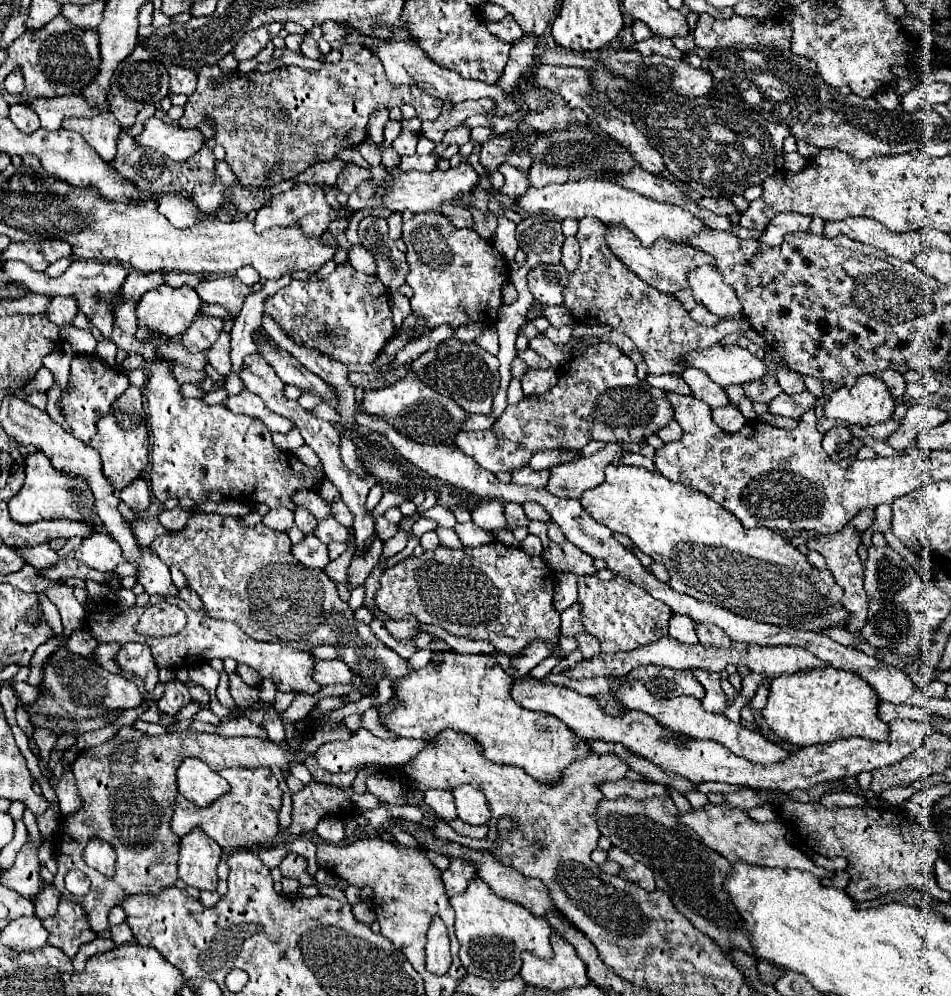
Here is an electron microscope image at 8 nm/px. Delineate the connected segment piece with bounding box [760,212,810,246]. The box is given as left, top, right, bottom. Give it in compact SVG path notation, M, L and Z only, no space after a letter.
M788 212L788 214L778 214L772 218L772 222L766 226L764 234L760 236L760 242L768 246L778 246L786 234L790 232L806 232L810 226L810 216Z

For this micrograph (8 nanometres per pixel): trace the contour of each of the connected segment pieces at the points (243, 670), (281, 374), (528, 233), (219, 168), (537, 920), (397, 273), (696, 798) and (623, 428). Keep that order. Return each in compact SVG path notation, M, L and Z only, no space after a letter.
M238 664L238 674L240 678L250 686L250 688L258 688L262 682L262 676L258 676L258 672L254 672L254 668L248 668L246 664Z
M260 330L260 334L264 336L264 340L256 340L258 352L276 370L278 378L284 384L294 384L294 386L300 386L300 388L304 388L304 390L308 390L312 394L318 394L330 406L336 404L334 388L330 388L330 384L326 384L324 380L314 376L302 364L298 364L298 360L294 360L294 356L290 356L290 352L276 346L274 340L270 340L270 336L266 336L262 330Z
M528 216L516 226L516 236L520 248L526 252L526 264L518 272L526 274L538 264L560 264L564 244L560 220L552 216Z
M218 162L218 164L216 164L216 174L218 174L218 178L220 178L226 186L230 186L230 184L236 180L234 172L230 170L230 166L228 166L226 162Z
M470 880L464 894L450 898L456 912L456 938L460 942L460 962L468 974L486 980L510 980L518 976L522 960L520 954L532 952L536 956L550 956L550 934L552 928L546 918L530 914L516 902L496 896L484 880Z
M366 216L358 226L362 246L376 258L376 276L386 284L390 292L396 292L410 272L406 256L396 248L388 236L388 224L380 216Z
M692 790L689 793L686 793L685 797L694 809L700 809L708 803L707 795L698 790Z
M614 344L590 346L582 356L568 362L558 384L540 398L524 396L518 404L506 406L494 430L460 432L456 446L490 472L512 472L530 462L530 456L546 448L580 450L592 440L602 442L644 442L672 420L672 406L664 390L658 390L636 376L634 362Z

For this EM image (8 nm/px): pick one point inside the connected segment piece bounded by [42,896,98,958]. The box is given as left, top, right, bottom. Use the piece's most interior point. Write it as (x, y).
(69, 927)

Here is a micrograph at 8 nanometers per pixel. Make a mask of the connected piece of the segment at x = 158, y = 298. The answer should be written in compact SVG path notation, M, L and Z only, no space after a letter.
M162 284L162 286L146 292L138 300L138 332L134 334L134 338L138 342L146 344L150 340L150 336L166 336L166 338L182 336L182 332L186 332L186 328L194 322L200 302L202 300L198 298L196 290L192 290L188 286L174 290L174 288Z

